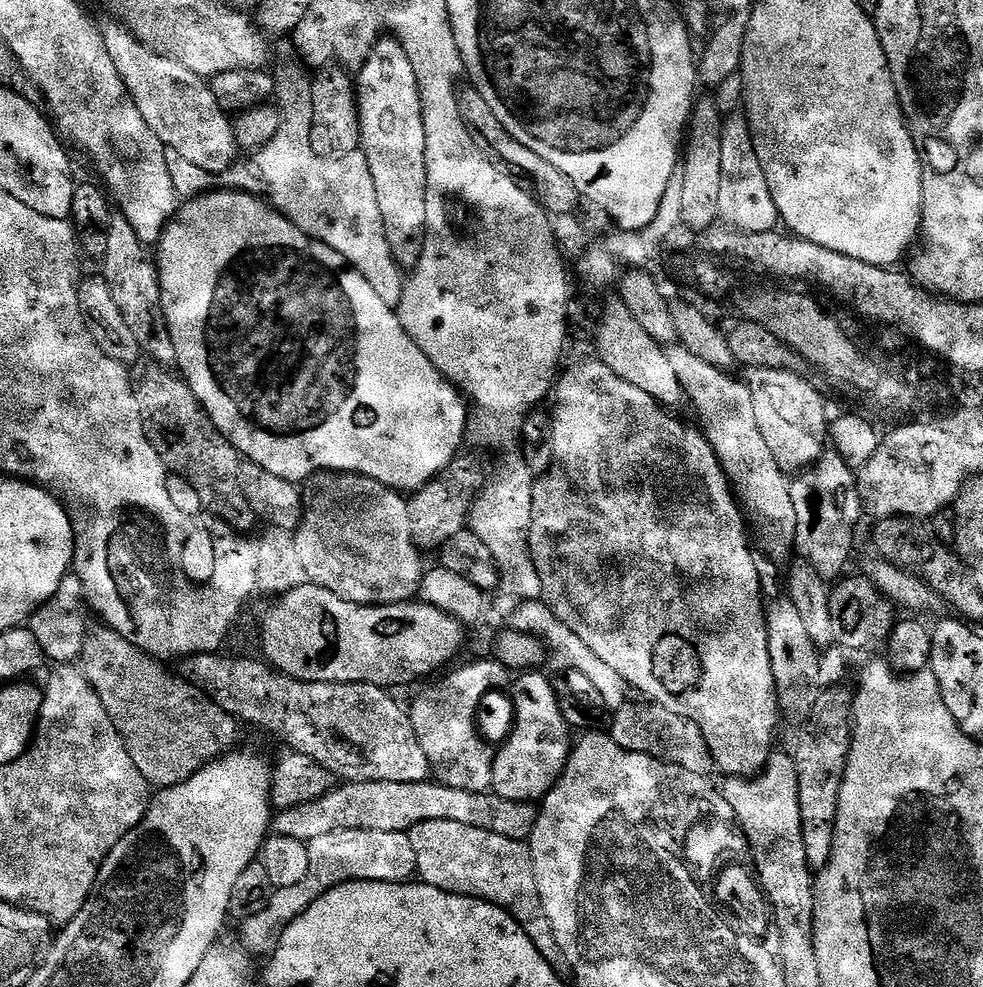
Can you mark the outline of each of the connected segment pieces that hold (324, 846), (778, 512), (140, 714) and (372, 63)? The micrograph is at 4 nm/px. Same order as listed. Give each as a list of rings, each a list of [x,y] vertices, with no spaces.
[[[334,830],[307,841],[310,864],[306,878],[294,882],[294,886],[275,889],[268,900],[254,914],[243,917],[239,943],[247,948],[253,957],[267,957],[275,952],[276,944],[284,929],[301,913],[306,911],[322,894],[348,880],[373,880],[399,884],[408,882],[417,875],[414,846],[410,846],[407,832],[390,830]]]
[[[669,347],[667,354],[675,377],[682,382],[687,403],[692,403],[693,410],[700,415],[699,427],[710,447],[716,451],[724,477],[740,508],[747,513],[746,520],[755,543],[757,540],[772,560],[792,556],[797,519],[791,502],[790,476],[778,466],[774,454],[770,454],[766,441],[762,439],[747,383],[743,379],[735,380],[725,369],[696,358],[685,348]]]
[[[107,626],[99,627],[85,635],[82,667],[148,785],[163,790],[189,780],[199,768],[235,745],[235,716],[219,708],[183,675],[164,672],[157,657],[134,646],[122,634]]]
[[[395,38],[377,40],[364,63],[359,66],[358,73],[360,80],[358,76],[356,102],[360,112],[359,151],[364,153],[366,166],[370,166],[370,178],[374,178],[374,194],[378,194],[378,214],[382,214],[382,230],[385,242],[390,246],[390,254],[401,269],[411,270],[419,262],[427,230],[426,122],[418,78],[414,78],[414,66],[406,50]]]

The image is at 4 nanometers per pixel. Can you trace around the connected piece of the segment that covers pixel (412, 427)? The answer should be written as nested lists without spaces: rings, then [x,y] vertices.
[[[208,190],[181,203],[172,219],[164,225],[158,245],[160,293],[166,322],[174,338],[176,364],[216,429],[245,461],[293,482],[303,482],[316,472],[357,472],[382,482],[387,488],[408,494],[433,480],[451,460],[456,459],[461,451],[460,442],[465,441],[469,411],[465,397],[411,340],[393,305],[382,302],[374,286],[370,286],[363,274],[344,260],[338,250],[306,235],[301,228],[294,226],[294,222],[277,212],[267,199],[239,190],[223,191]]]

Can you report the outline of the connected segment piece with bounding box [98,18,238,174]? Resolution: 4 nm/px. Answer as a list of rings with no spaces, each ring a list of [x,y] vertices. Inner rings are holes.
[[[101,19],[98,24],[102,42],[106,42],[106,51],[118,69],[118,78],[122,78],[134,106],[138,106],[138,114],[146,118],[146,126],[158,134],[165,148],[178,150],[182,158],[210,174],[220,174],[231,167],[238,156],[236,132],[232,129],[232,120],[223,112],[221,101],[212,92],[211,83],[182,66],[182,62],[150,50],[118,19],[109,19]]]

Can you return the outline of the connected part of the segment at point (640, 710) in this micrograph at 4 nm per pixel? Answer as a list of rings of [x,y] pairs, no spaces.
[[[636,698],[636,701],[625,702],[621,708],[615,709],[610,716],[612,729],[610,735],[622,750],[630,750],[638,754],[646,754],[650,758],[658,758],[667,764],[682,766],[682,770],[690,770],[690,774],[702,777],[713,771],[714,765],[710,748],[706,746],[706,738],[702,738],[702,730],[690,722],[690,718],[682,718],[682,714],[673,714],[666,706],[658,706],[647,698]]]

